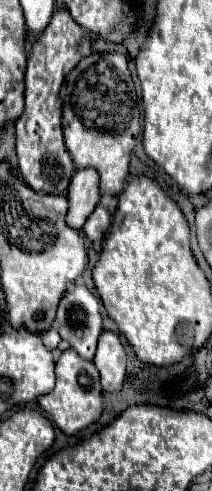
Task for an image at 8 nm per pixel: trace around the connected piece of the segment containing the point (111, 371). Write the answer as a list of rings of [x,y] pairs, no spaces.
[[[113,331],[101,333],[93,363],[101,373],[103,391],[109,391],[109,393],[119,391],[123,381],[125,381],[127,355],[125,355],[125,349],[121,345],[121,339]]]

